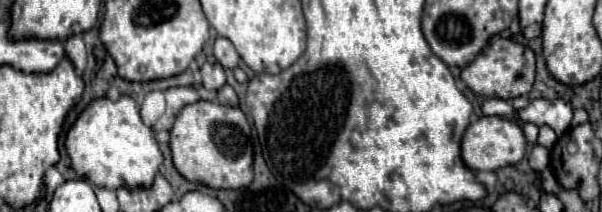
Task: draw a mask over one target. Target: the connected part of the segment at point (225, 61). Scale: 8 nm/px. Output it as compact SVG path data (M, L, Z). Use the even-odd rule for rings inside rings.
M216 38L214 42L214 58L224 66L224 68L236 68L240 62L240 56L232 42L228 38Z

